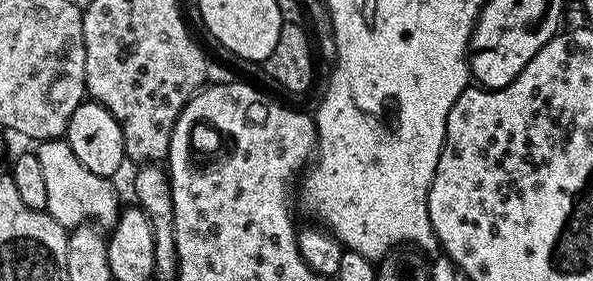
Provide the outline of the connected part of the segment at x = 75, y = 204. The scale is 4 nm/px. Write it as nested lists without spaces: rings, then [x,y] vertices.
[[[67,139],[45,140],[35,149],[35,154],[42,166],[42,178],[46,181],[46,211],[65,230],[89,222],[111,226],[119,220],[122,203],[116,197],[113,181],[98,174],[90,174],[90,170],[78,162],[74,150],[70,150]]]

